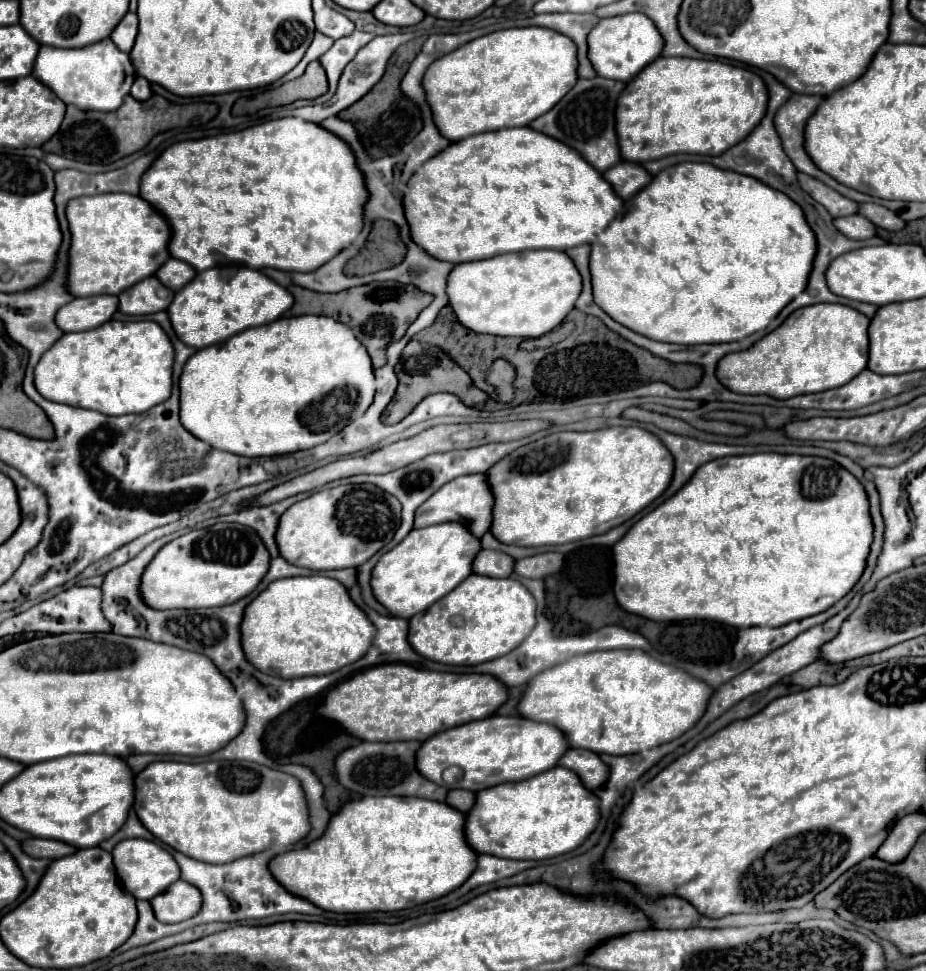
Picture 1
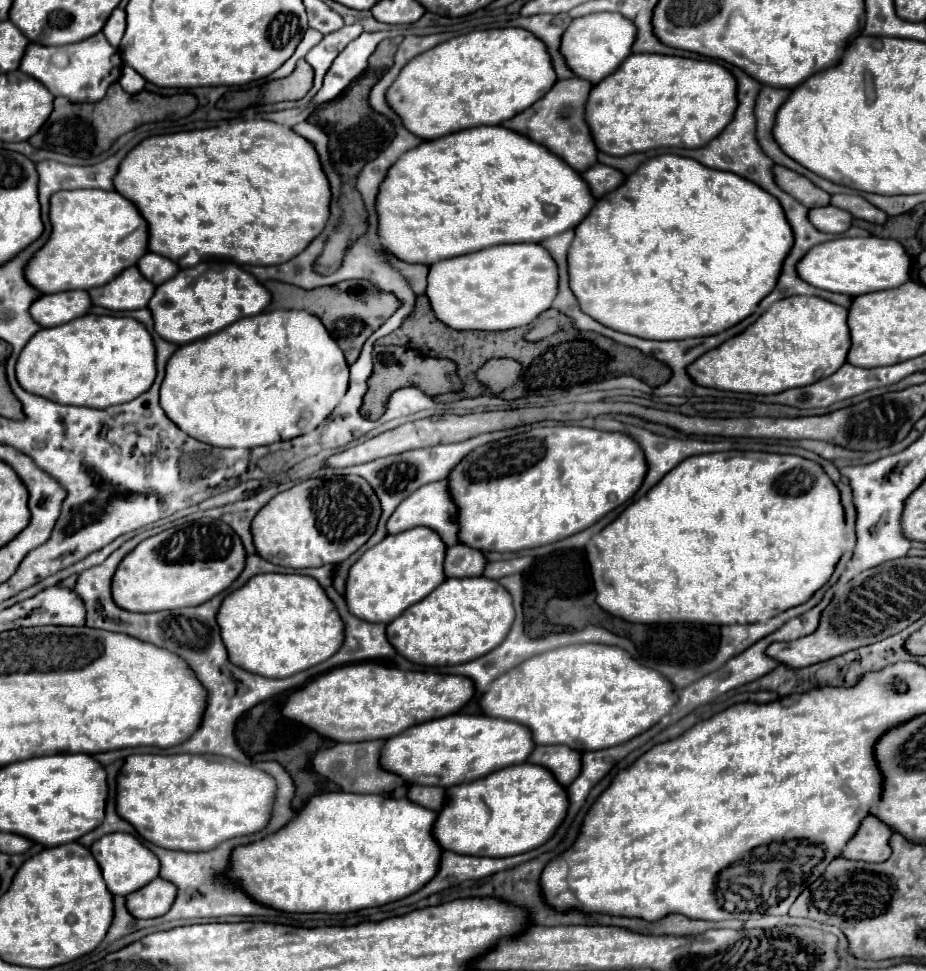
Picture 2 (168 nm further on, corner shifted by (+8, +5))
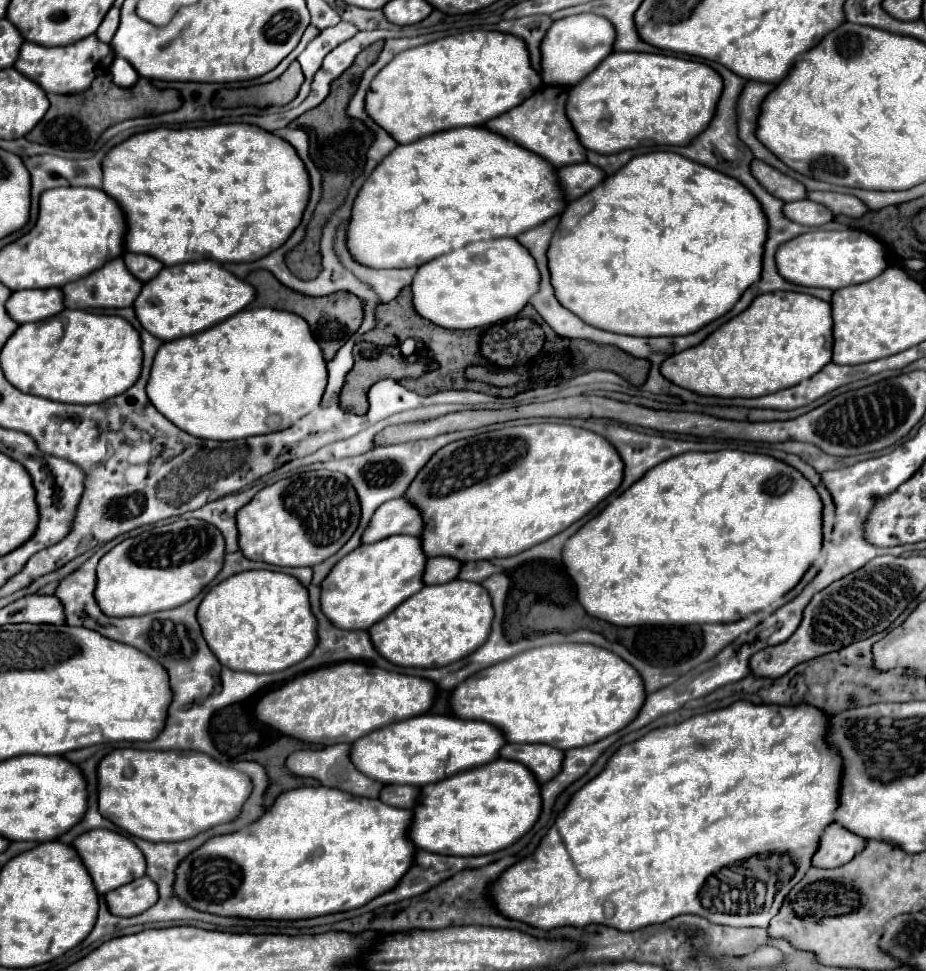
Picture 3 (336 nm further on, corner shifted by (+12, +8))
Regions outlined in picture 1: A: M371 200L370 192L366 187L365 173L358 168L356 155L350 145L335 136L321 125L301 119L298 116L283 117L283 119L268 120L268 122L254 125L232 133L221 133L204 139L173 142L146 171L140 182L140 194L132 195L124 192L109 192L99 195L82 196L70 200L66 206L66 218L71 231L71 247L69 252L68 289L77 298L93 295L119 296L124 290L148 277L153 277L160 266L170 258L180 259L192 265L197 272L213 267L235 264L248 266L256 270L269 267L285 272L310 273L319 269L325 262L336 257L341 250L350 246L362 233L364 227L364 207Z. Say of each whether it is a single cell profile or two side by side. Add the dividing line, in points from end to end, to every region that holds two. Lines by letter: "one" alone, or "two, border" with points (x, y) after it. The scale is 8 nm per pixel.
A: two, border (138, 196), (147, 200), (170, 225), (171, 236), (168, 249), (171, 257)

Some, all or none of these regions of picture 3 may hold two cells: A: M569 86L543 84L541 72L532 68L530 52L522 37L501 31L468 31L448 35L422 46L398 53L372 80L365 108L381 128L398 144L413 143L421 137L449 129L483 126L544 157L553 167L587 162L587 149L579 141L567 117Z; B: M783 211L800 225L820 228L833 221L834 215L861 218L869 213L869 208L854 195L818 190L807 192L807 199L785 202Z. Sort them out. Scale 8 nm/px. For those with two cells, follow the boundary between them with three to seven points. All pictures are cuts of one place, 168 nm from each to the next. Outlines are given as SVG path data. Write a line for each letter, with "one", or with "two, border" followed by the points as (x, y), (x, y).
A: two, border (543, 85), (523, 101), (482, 125)
B: two, border (807, 198), (823, 204), (833, 215)

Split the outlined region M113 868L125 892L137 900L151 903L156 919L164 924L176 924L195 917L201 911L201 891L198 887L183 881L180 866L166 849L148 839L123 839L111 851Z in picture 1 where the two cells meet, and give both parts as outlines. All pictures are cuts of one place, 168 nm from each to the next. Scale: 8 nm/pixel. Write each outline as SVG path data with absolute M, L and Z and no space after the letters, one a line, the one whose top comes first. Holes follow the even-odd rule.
M123 839L111 851L113 857L113 868L123 885L125 892L130 893L137 900L150 901L153 897L164 893L168 886L175 884L181 879L180 866L173 855L166 849L148 839Z
M181 878L168 886L164 893L153 897L149 903L156 919L161 923L181 923L192 919L201 911L201 891Z

